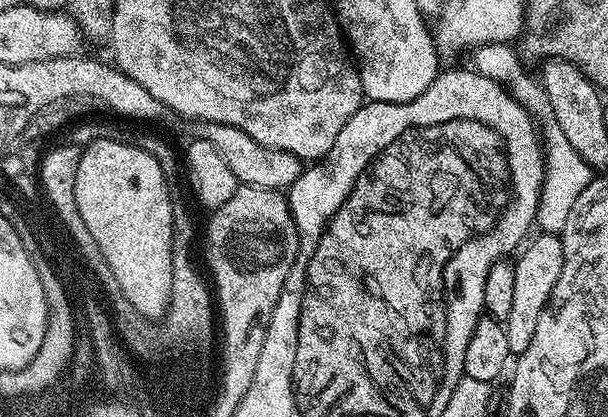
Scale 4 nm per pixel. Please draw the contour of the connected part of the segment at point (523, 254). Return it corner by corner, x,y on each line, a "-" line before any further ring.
536,233
518,251
513,262
515,268
513,309
509,311
509,316
503,322
505,340
509,340
512,355
521,355
525,352
525,348
529,348
529,340
533,340
537,320
553,292
553,284
557,284
557,276
561,276
561,264
564,260
563,239
559,234

